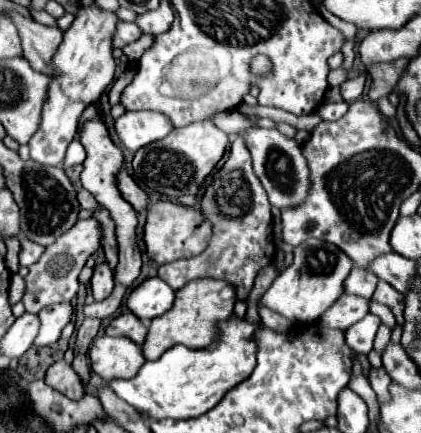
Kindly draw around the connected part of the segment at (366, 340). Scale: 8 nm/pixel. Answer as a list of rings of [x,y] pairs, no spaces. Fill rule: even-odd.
[[[366,314],[360,322],[352,324],[346,330],[346,344],[356,352],[356,354],[368,354],[374,344],[376,330],[380,326],[380,318],[374,314]]]

